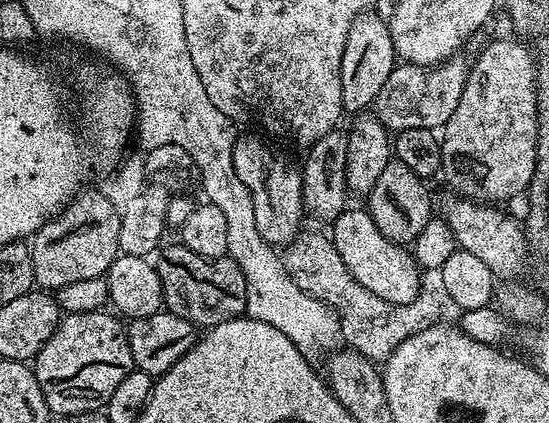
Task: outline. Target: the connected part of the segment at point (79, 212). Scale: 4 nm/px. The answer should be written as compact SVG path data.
M77 191L59 212L38 229L31 237L30 247L34 262L34 278L36 284L44 290L55 290L62 286L70 286L70 282L83 282L85 278L104 276L108 267L116 261L120 251L118 242L119 214L105 198L103 191Z

